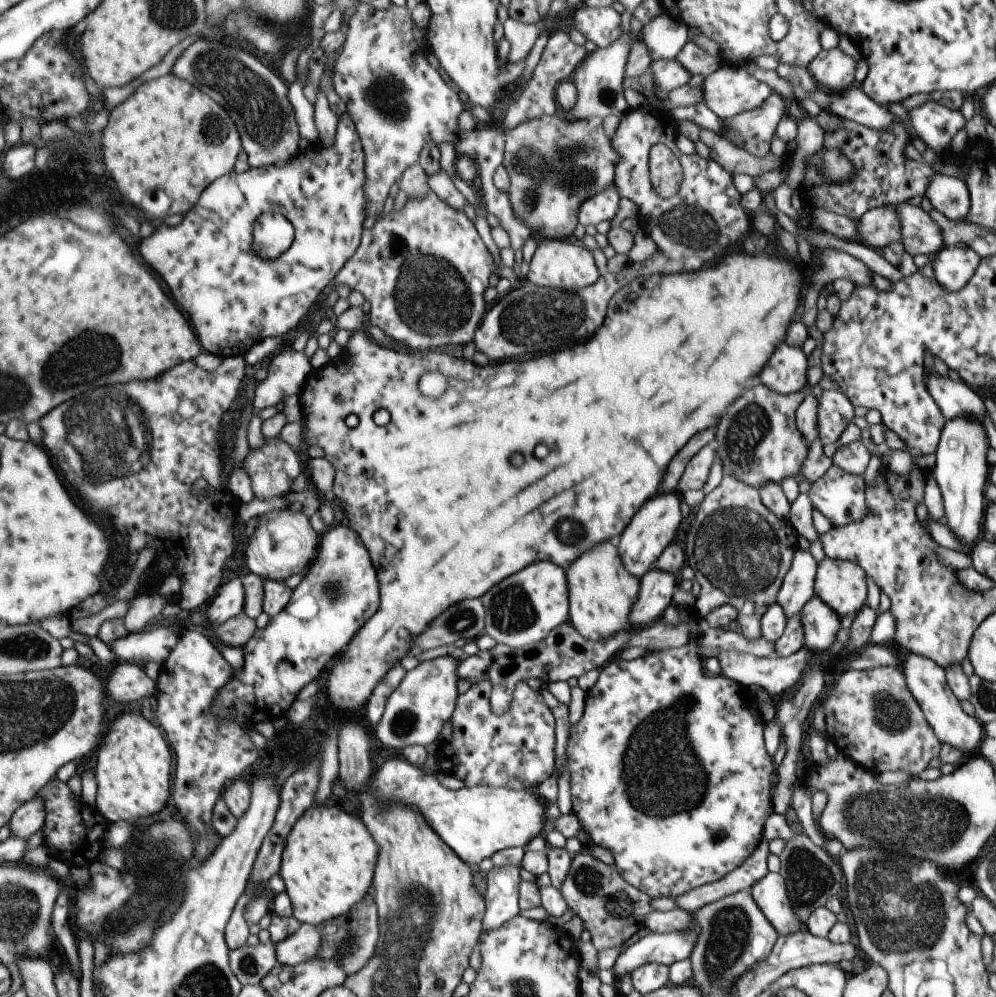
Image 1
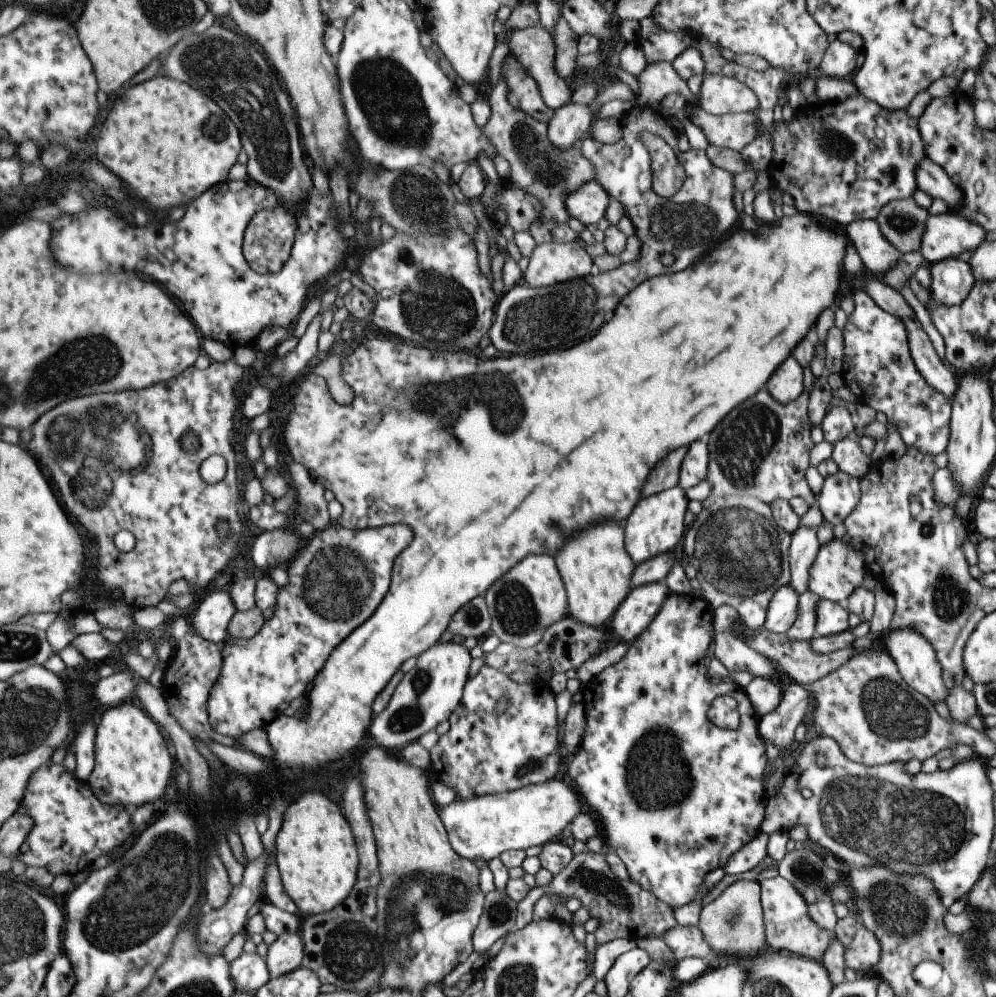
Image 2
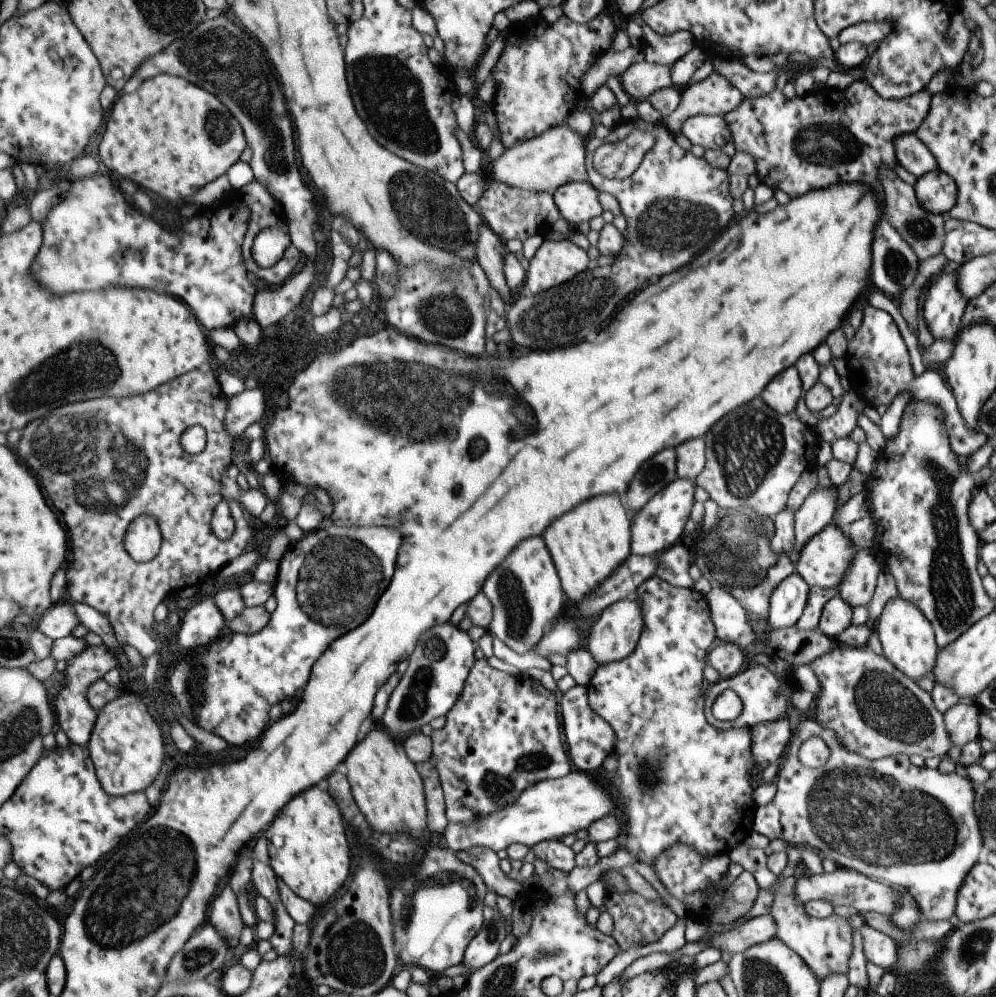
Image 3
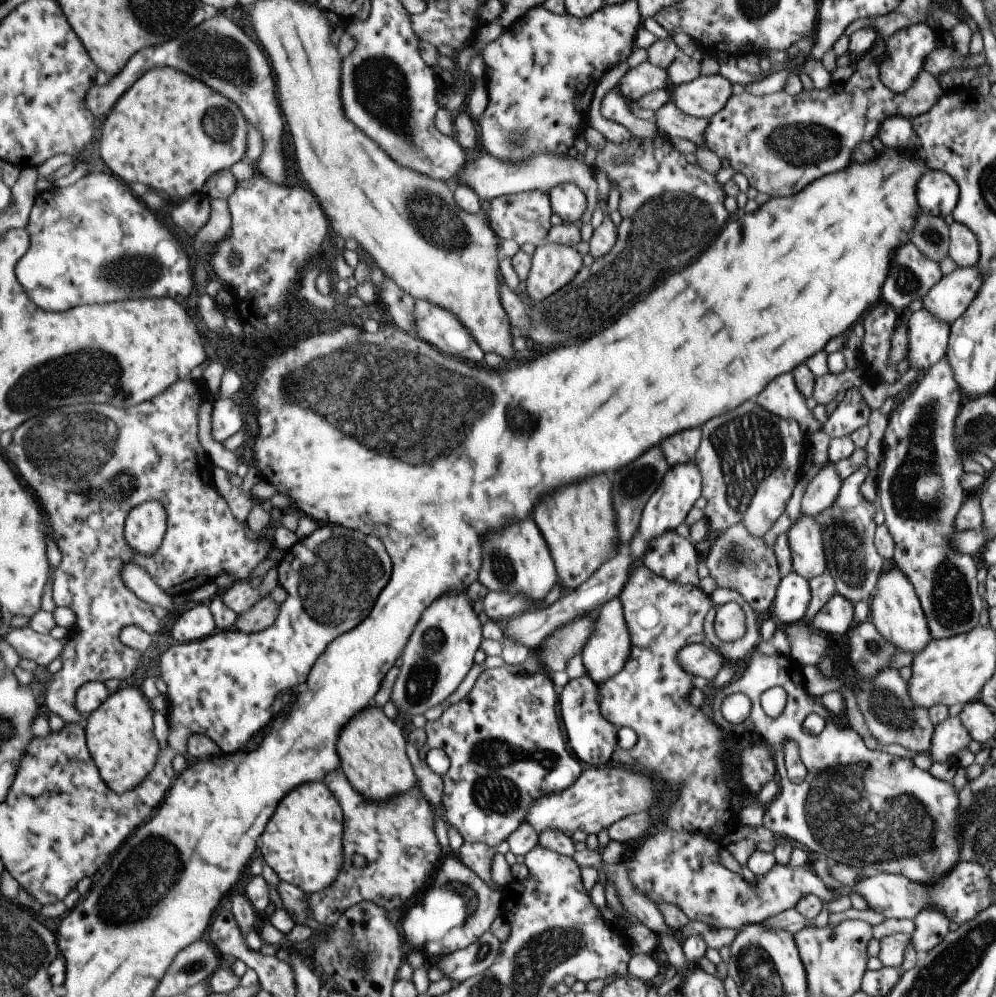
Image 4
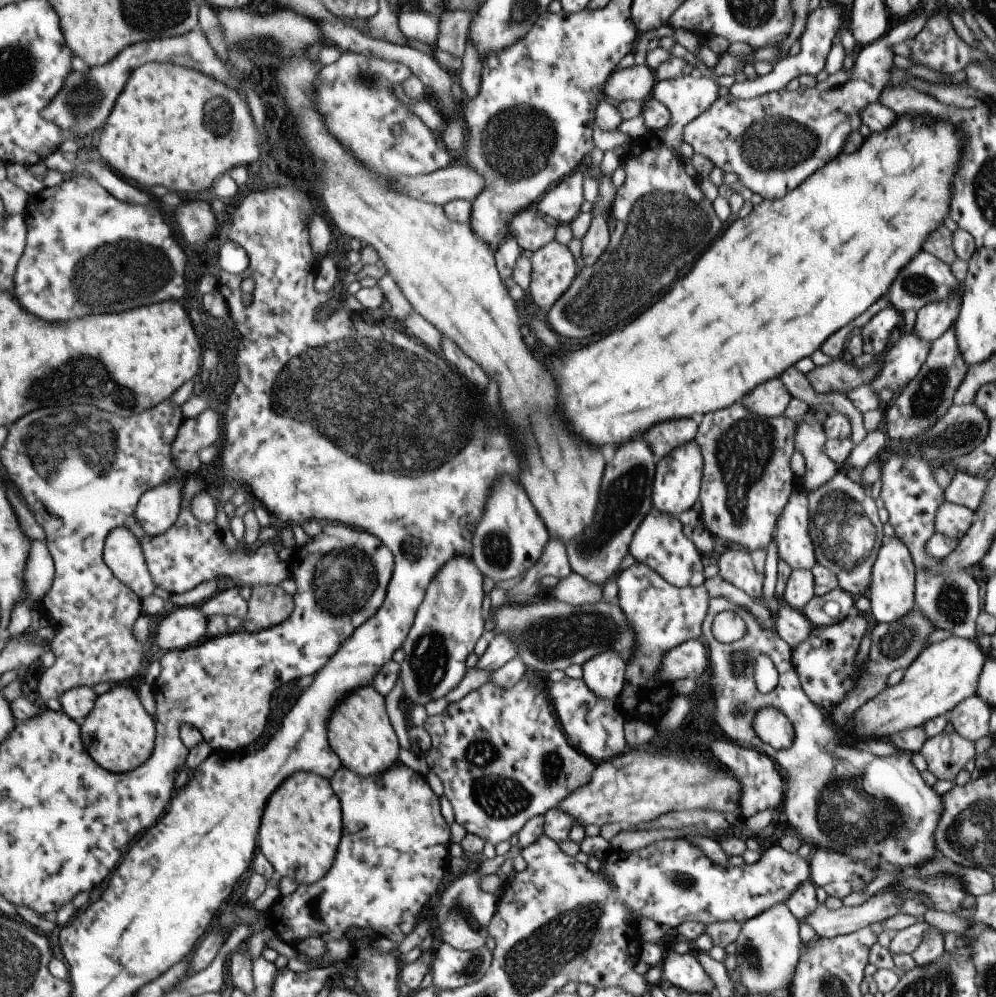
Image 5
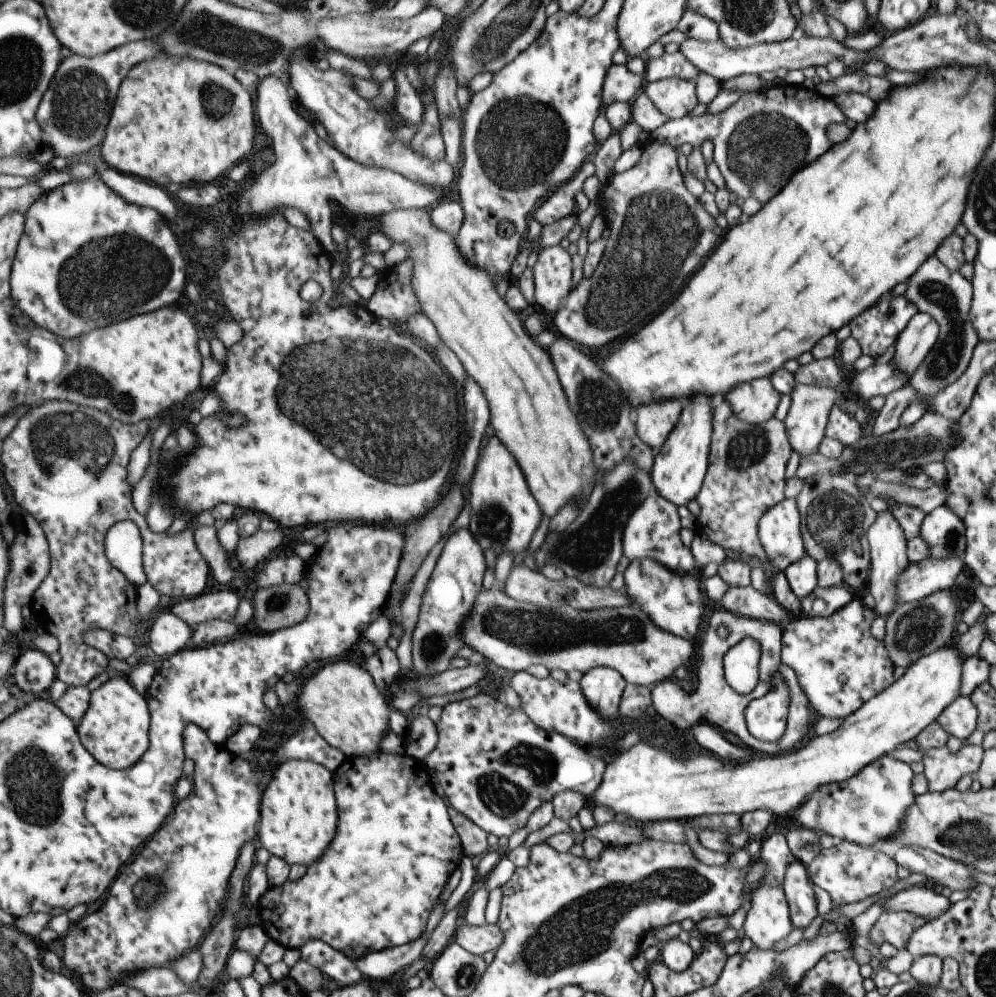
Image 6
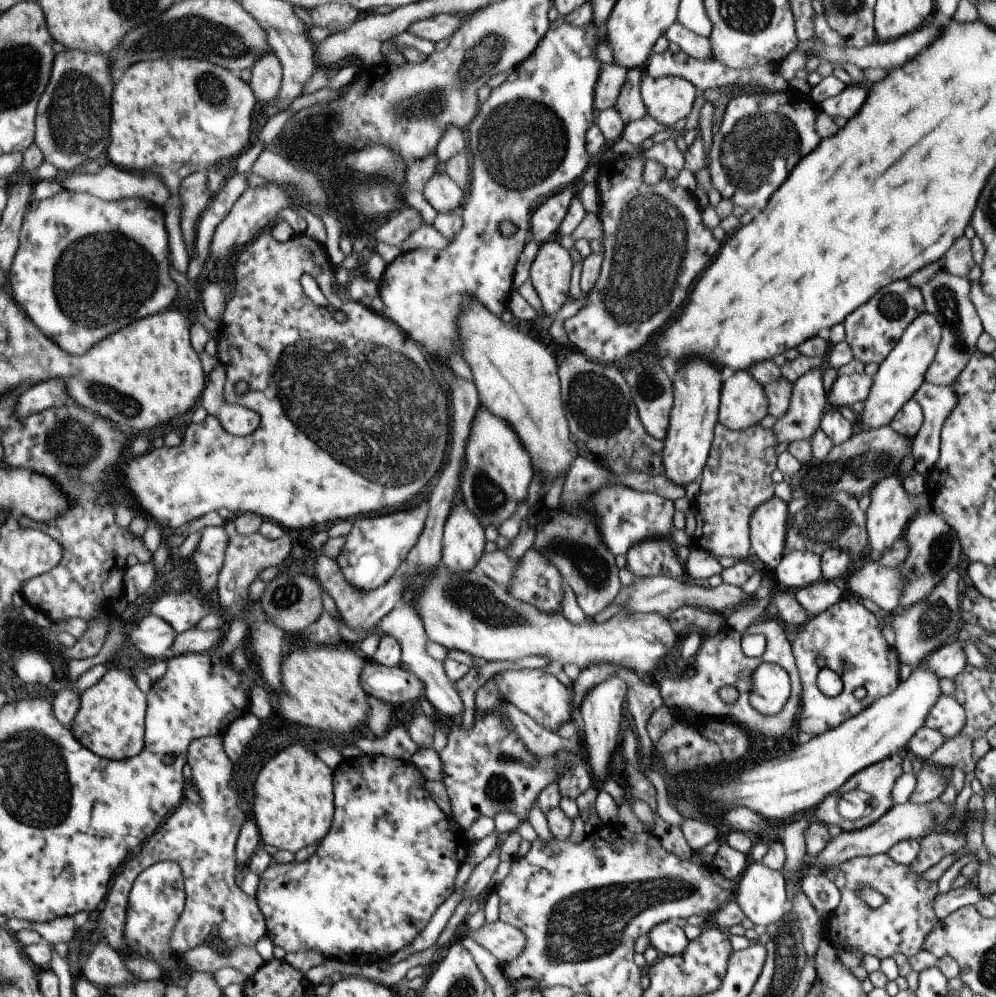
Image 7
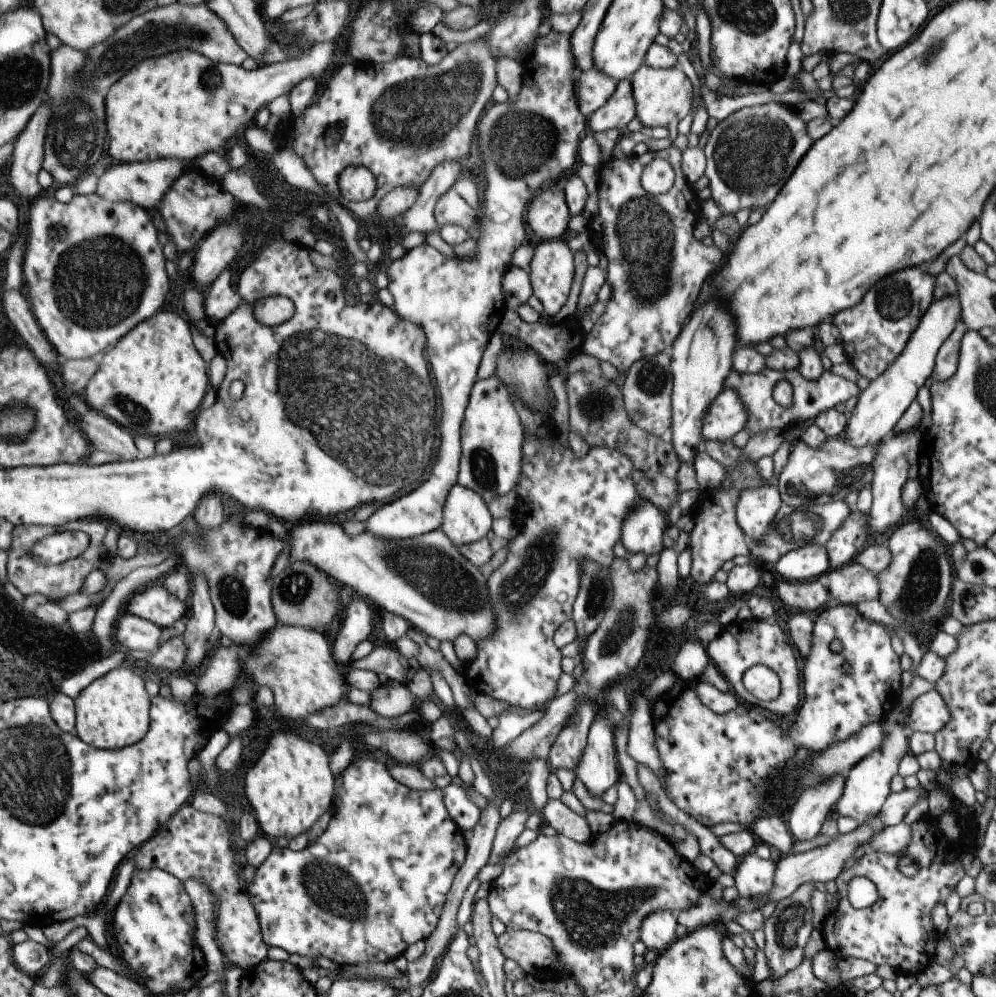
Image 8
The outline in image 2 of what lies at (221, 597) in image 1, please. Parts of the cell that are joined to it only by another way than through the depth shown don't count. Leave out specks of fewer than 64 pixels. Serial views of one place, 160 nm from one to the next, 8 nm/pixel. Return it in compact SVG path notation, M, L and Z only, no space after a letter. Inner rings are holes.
M228 587L215 589L200 602L191 620L194 632L207 641L223 646L229 638L228 628L236 616L236 606Z

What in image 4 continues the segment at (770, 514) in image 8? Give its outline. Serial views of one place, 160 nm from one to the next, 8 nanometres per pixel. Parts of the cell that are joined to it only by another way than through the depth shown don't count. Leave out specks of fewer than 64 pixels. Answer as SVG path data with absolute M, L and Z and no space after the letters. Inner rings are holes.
M799 516L787 532L789 552L791 552L791 569L809 581L826 570L825 544L823 544L823 526L812 518Z

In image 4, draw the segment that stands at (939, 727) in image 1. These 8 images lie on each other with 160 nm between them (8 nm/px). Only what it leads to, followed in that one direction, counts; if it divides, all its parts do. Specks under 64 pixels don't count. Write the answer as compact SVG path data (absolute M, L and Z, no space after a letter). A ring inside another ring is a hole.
M893 563L887 572L878 575L875 588L875 596L871 596L869 601L871 624L881 634L881 638L885 638L885 642L891 642L898 651L910 653L912 658L915 658L932 638L911 584Z

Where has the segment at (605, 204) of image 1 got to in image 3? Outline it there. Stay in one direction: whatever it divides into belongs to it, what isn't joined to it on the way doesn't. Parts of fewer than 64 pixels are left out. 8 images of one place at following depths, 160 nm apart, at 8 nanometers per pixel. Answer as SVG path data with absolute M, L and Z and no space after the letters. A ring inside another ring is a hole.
M585 180L566 183L551 194L560 218L565 219L570 227L601 216L598 195L597 190Z

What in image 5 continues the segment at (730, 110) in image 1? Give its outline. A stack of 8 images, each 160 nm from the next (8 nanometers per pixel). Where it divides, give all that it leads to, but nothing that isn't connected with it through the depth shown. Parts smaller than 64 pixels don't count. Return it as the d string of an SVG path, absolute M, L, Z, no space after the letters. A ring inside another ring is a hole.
M691 74L669 80L656 81L650 97L663 104L669 112L669 123L659 130L652 130L667 148L679 154L680 142L683 139L683 126L702 114L717 100L719 84L713 78L705 78L700 74Z

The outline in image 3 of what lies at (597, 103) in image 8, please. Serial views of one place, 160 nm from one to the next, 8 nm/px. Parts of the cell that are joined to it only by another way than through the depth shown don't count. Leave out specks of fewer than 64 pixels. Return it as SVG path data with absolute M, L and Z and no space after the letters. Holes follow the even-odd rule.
M644 61L629 66L619 80L622 90L633 102L646 100L653 92L673 84L669 67Z

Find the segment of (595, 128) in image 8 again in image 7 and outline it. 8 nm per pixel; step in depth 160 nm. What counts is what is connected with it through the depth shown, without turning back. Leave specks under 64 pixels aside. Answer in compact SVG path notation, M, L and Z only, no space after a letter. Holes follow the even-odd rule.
M640 68L627 69L625 82L623 82L623 86L617 94L617 100L613 107L617 110L617 114L621 116L624 125L647 115L639 92L639 82L641 82L642 76L643 71Z

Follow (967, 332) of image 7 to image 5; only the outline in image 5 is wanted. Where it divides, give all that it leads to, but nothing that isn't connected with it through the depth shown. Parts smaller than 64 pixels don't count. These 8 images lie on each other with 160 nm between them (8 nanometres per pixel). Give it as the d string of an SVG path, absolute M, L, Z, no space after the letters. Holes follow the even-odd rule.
M919 250L897 274L897 278L893 280L891 288L889 288L890 305L897 311L905 311L913 309L916 312L919 308L929 304L929 302L939 302L943 298L949 298L951 294L955 294L961 287L961 284L953 277L949 265L944 264L934 258L931 254ZM949 326L943 335L931 343L925 362L921 364L917 375L905 384L905 388L895 394L889 408L884 412L886 440L911 440L919 432L927 430L935 420L939 420L952 406L953 394L967 374L965 362L957 354L953 326Z

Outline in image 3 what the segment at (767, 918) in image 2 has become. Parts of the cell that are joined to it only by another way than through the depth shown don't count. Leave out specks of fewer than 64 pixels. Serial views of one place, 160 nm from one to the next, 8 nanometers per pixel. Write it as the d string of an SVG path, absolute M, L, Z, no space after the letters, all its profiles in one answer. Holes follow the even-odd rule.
M738 844L727 854L729 861L739 864L743 871L749 872L758 890L773 891L773 900L769 909L769 916L775 920L775 936L777 940L783 942L790 950L793 950L805 962L805 965L819 978L827 978L829 974L847 975L847 960L851 956L851 926L847 918L837 916L832 913L827 918L817 919L809 917L803 908L803 902L795 898L796 876L780 878L773 875L767 869L767 857L759 848L747 848L743 844Z

